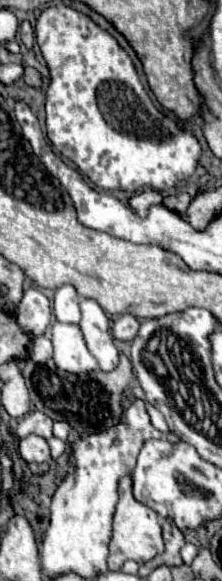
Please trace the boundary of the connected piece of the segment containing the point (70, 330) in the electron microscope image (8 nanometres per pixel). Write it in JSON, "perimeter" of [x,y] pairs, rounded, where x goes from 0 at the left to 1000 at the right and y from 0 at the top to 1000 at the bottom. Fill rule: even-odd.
{"perimeter":[[[252,552],[234,563],[234,594],[261,635],[315,642],[405,642],[441,635],[441,625],[396,604],[351,559],[297,559]]]}

